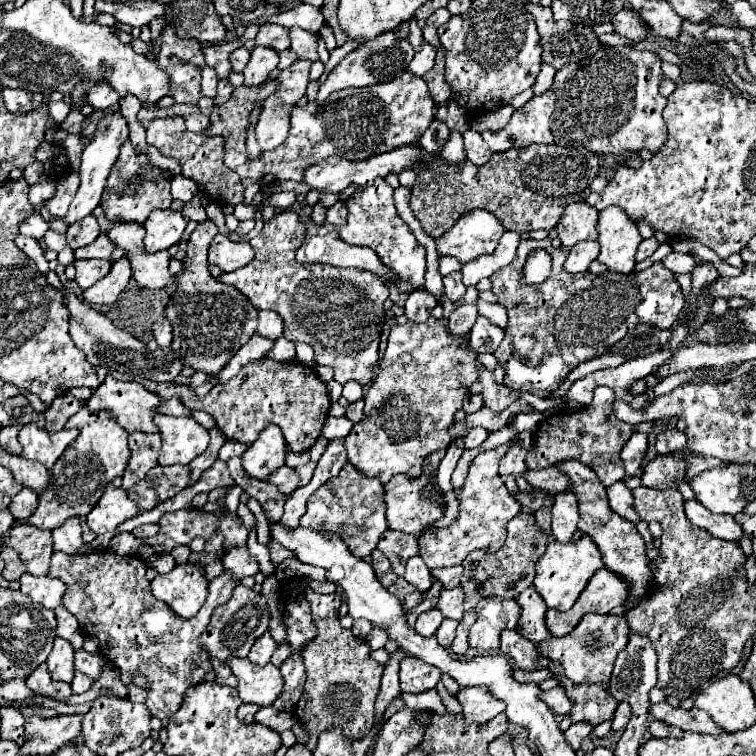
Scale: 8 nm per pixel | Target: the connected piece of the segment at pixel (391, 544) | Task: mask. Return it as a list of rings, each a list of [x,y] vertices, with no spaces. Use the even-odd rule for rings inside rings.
[[[386,530],[376,546],[388,560],[398,576],[404,576],[404,564],[410,556],[418,554],[418,536],[400,534],[396,530]]]

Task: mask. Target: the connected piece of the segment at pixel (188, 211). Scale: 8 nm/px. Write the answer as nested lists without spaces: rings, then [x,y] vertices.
[[[196,194],[190,202],[184,204],[182,216],[188,218],[188,220],[196,220],[196,222],[204,222],[204,220],[206,220],[206,212],[204,212],[204,206],[202,206],[198,194]]]

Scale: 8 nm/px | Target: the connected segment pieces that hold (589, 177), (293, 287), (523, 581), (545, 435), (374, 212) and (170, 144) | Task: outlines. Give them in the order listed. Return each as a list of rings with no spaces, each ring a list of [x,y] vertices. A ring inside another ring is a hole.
[[[532,144],[522,150],[508,150],[494,154],[486,164],[474,166],[466,160],[462,166],[448,166],[444,162],[428,164],[422,174],[418,174],[416,184],[412,186],[412,198],[410,208],[414,216],[420,220],[422,228],[428,236],[438,238],[444,234],[464,212],[470,212],[474,208],[484,208],[494,212],[506,230],[514,232],[530,232],[530,230],[550,230],[560,220],[564,206],[568,202],[582,202],[590,194],[590,182],[598,176],[600,160],[596,154],[588,152],[586,148],[570,148],[570,146],[544,146],[544,144]]]
[[[294,212],[274,214],[274,218],[264,224],[262,232],[249,242],[256,252],[254,260],[236,272],[222,274],[220,282],[236,286],[242,294],[250,298],[250,302],[258,310],[276,310],[284,320],[284,336],[290,342],[310,344],[316,354],[316,364],[334,368],[336,382],[346,384],[350,380],[356,380],[358,384],[366,386],[370,384],[374,376],[374,366],[378,360],[378,342],[380,342],[382,324],[384,324],[384,300],[388,298],[388,288],[384,280],[374,274],[374,294],[372,294],[372,272],[344,268],[342,270],[342,296],[324,296],[324,294],[330,294],[326,292],[326,288],[332,288],[332,282],[334,282],[332,270],[336,268],[330,268],[326,264],[302,264],[294,258],[294,252],[302,244],[302,236],[305,236],[305,233],[306,229],[300,224],[298,214]]]
[[[520,512],[518,516],[514,516],[510,522],[508,522],[508,536],[506,536],[506,542],[500,550],[496,552],[488,552],[488,550],[474,550],[470,552],[464,562],[462,562],[462,568],[464,568],[464,574],[462,574],[462,590],[466,594],[466,600],[464,600],[464,618],[460,620],[458,628],[456,628],[456,638],[450,646],[450,650],[456,654],[456,656],[462,656],[466,654],[468,650],[468,630],[470,626],[474,624],[476,620],[476,612],[474,612],[474,606],[478,600],[486,598],[486,596],[500,596],[500,598],[516,598],[524,588],[532,586],[532,580],[534,580],[534,564],[536,560],[544,554],[544,548],[548,544],[548,536],[542,534],[538,528],[536,528],[536,520],[534,520],[534,514],[524,514]]]
[[[598,386],[594,390],[594,400],[580,410],[560,410],[548,416],[534,434],[534,446],[526,454],[526,466],[532,470],[554,466],[558,460],[576,458],[588,464],[600,478],[604,486],[612,486],[614,482],[625,476],[624,464],[620,458],[620,450],[626,440],[634,434],[634,424],[620,422],[614,414],[614,390],[608,386]]]
[[[382,177],[376,178],[370,188],[362,188],[356,198],[346,202],[348,208],[348,222],[340,230],[340,238],[354,246],[368,246],[372,248],[382,264],[394,272],[396,278],[390,278],[388,282],[398,288],[398,292],[410,294],[416,288],[424,286],[424,274],[426,274],[426,250],[410,228],[404,224],[404,220],[398,216],[393,198],[394,188]]]
[[[166,116],[166,118],[154,118],[150,126],[146,128],[146,142],[156,146],[164,156],[176,158],[182,166],[182,176],[192,178],[198,186],[202,186],[202,194],[220,206],[236,206],[244,200],[244,184],[242,180],[224,166],[224,140],[220,136],[202,136],[188,132],[184,126],[184,118],[180,116]]]

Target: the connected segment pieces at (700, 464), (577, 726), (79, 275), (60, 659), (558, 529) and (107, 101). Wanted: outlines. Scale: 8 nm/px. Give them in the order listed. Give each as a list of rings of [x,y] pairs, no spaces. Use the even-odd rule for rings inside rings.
[[[686,456],[684,462],[688,462],[688,478],[686,480],[692,480],[692,476],[702,474],[704,470],[724,466],[724,462],[718,460],[718,458],[698,458],[698,456]]]
[[[574,722],[574,724],[570,724],[570,728],[564,732],[564,736],[566,736],[566,740],[570,742],[570,746],[572,746],[574,750],[580,750],[580,742],[582,742],[586,736],[590,736],[590,732],[592,732],[592,726],[590,726],[588,722]]]
[[[74,260],[74,268],[76,268],[74,280],[82,290],[90,288],[110,270],[110,264],[112,264],[110,260]]]
[[[56,638],[46,664],[48,664],[48,672],[54,680],[72,682],[72,676],[74,676],[74,648],[72,648],[72,644],[64,638]]]
[[[560,492],[552,506],[552,536],[560,544],[568,544],[578,524],[578,502],[572,492]]]
[[[106,82],[102,84],[96,84],[88,90],[86,94],[88,98],[88,104],[94,108],[94,110],[106,110],[110,106],[114,106],[120,98],[120,94],[116,94],[116,90],[112,90],[112,86],[108,86]]]

